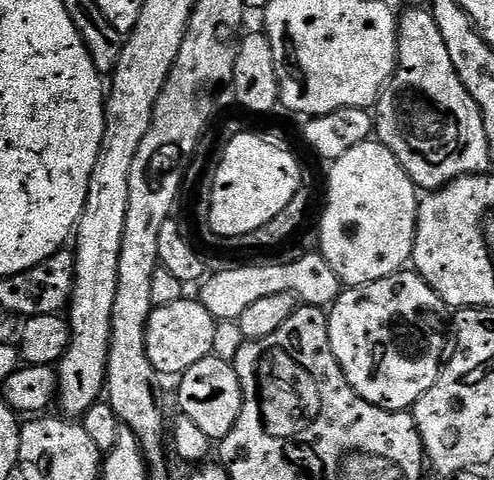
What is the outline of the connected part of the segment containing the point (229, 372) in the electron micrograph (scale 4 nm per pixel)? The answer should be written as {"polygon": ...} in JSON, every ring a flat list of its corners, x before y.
{"polygon":[[213,355,205,357,200,359,200,363,188,367,188,371,181,374,178,383,181,416,192,419,192,423,196,423,196,427,200,427,200,431,204,431,211,442,221,443,232,431,232,427,236,427,242,406,242,388,233,364]]}

